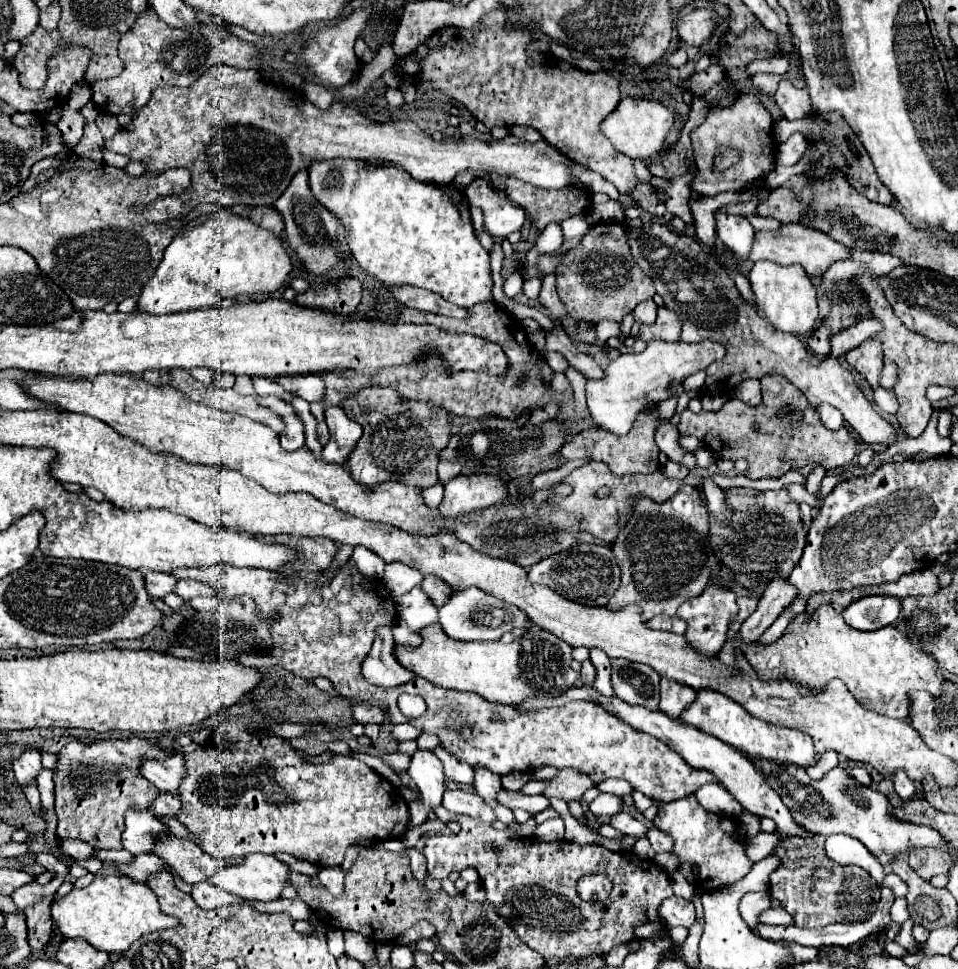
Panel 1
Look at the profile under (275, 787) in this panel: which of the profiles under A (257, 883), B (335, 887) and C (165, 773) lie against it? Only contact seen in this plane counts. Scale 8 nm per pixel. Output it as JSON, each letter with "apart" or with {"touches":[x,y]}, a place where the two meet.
{"A":{"touches":[260,852]},"B":{"touches":[329,866]},"C":{"touches":[185,776]}}

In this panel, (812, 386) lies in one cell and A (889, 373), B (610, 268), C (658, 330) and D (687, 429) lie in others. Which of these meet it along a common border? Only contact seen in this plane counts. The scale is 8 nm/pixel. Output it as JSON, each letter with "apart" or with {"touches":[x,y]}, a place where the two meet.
{"A":"apart","B":{"touches":[637,262]},"C":{"touches":[677,317]},"D":{"touches":[793,385]}}

